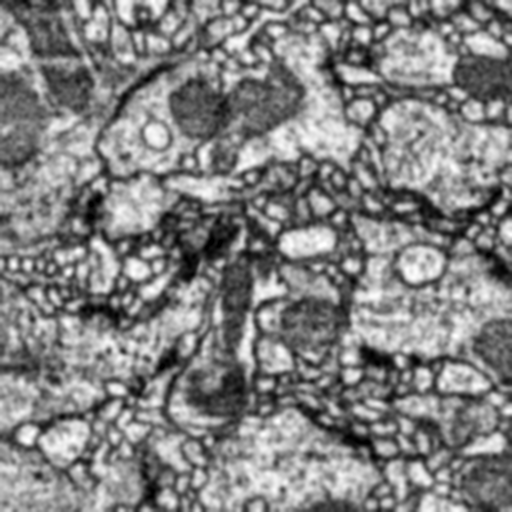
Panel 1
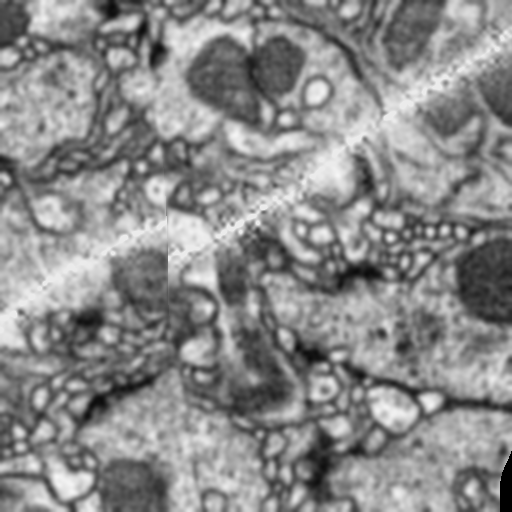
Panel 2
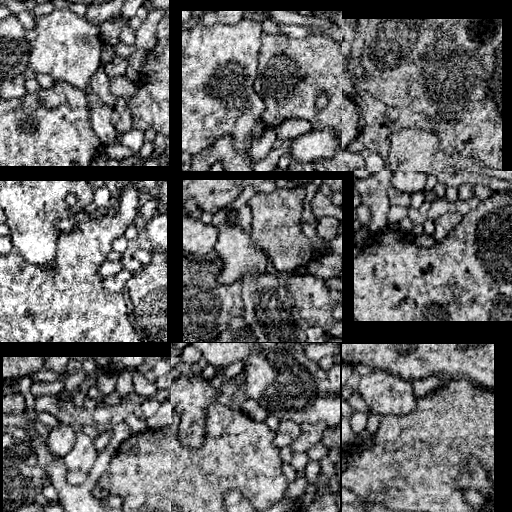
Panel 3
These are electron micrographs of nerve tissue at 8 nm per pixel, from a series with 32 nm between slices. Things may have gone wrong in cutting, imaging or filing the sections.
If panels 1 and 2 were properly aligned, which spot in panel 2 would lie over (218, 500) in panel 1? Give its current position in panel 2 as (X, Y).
(251, 493)

